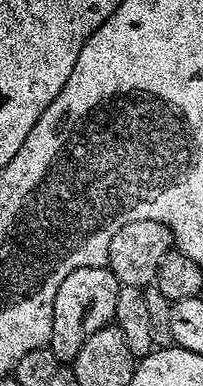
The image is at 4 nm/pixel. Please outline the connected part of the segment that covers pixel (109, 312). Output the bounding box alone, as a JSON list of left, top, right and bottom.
[47,266,118,364]

